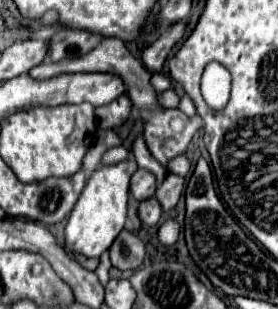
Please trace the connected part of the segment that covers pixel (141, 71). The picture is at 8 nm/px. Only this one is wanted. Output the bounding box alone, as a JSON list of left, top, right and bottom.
[29,38,201,166]

